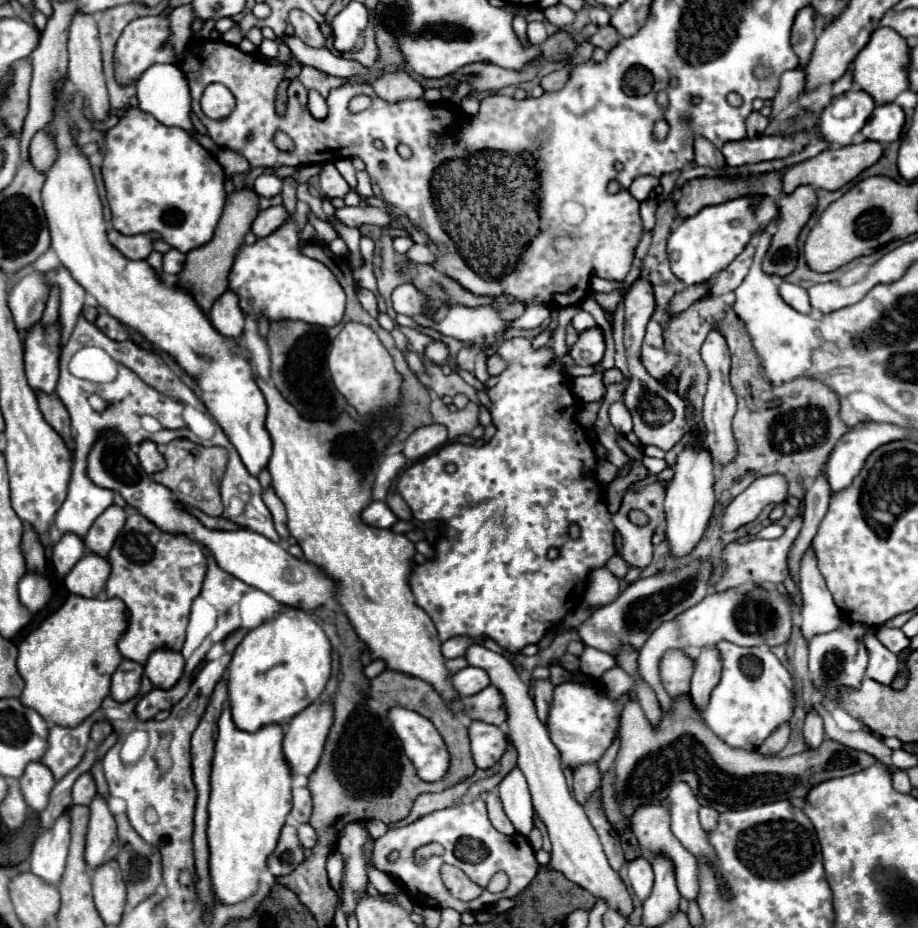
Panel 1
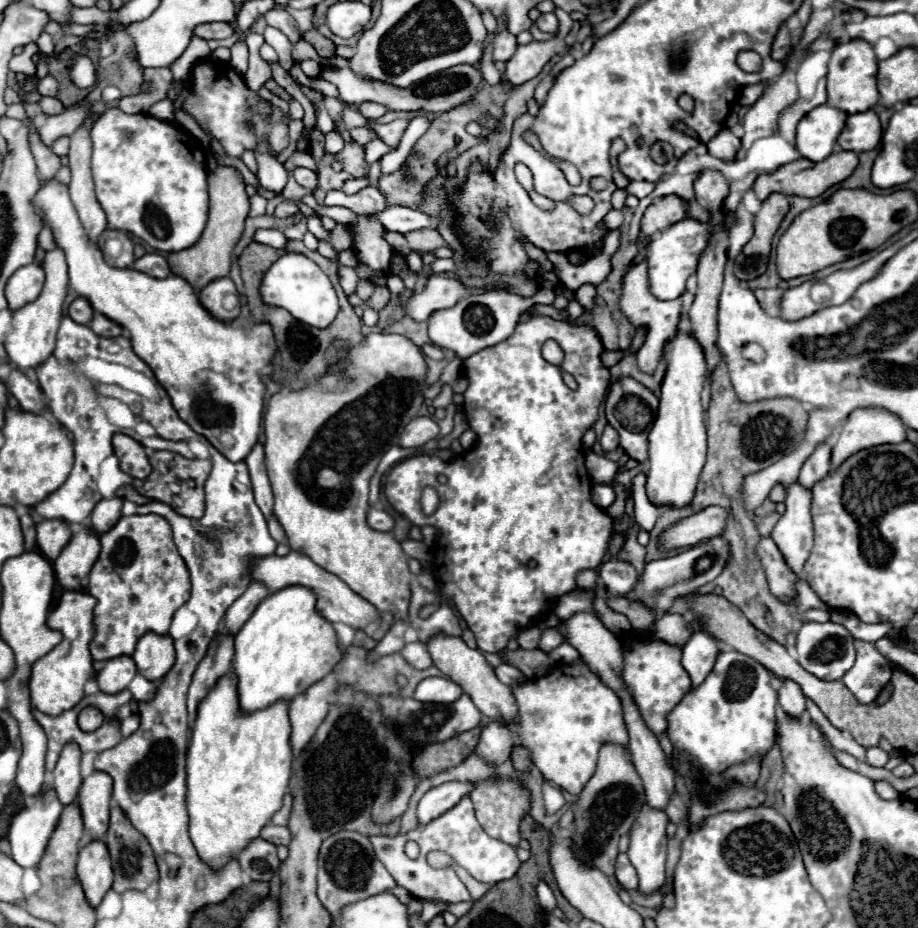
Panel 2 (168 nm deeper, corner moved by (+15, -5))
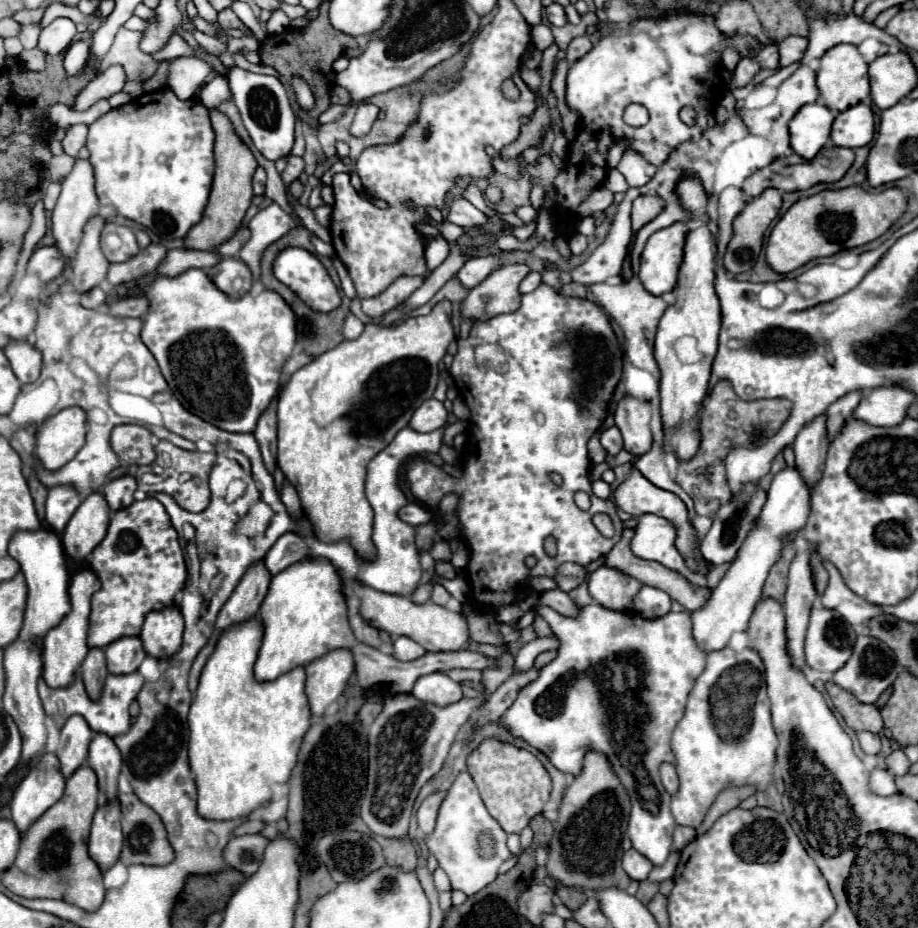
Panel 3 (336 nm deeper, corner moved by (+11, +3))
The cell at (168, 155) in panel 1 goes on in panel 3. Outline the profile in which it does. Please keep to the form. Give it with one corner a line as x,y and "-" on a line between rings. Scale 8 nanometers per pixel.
170,88
142,94
138,98
140,100
112,108
88,128
86,148
90,150
90,164
94,168
96,194
102,206
112,206
124,218
160,234
162,240
184,238
188,230
200,222
212,186
214,132
208,110
200,100
178,100

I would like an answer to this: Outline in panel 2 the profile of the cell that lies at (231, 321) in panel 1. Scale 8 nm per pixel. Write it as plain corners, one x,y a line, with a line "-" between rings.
224,276
224,278
212,280
210,284
206,284
206,286
198,292
198,296
200,296
202,306
204,306
212,316
216,316
218,320
228,320
228,322
230,322
230,320
234,320
234,318
240,314
240,306
234,308
234,310
226,310
226,308
222,306
222,298
224,298
228,292
236,294
236,286
234,286
234,282
232,282
228,276

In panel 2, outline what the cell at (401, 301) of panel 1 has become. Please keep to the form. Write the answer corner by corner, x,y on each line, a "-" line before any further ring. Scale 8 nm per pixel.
432,274
422,292
416,292
406,302
406,314
414,320
426,320
432,312
452,308
460,298
470,294
470,288
464,286
458,278
444,278

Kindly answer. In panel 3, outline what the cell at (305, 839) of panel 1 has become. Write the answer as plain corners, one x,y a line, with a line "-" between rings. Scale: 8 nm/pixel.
250,818
250,820
246,820
244,824
240,824
236,830
234,830
234,836
238,834
258,834
258,832
262,832
262,828
266,826
266,822
262,822
262,820
258,820
258,818

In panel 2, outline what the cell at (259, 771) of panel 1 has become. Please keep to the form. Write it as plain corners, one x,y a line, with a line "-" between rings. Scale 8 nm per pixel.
224,674
214,688
198,704
196,722
192,726
192,738
188,746
188,764
186,764
186,808
190,816
190,838
204,862
212,868
226,864
240,848
246,848
260,830
270,822
274,812
282,806
282,796
286,792
290,774
292,774
292,746
290,746
290,718
288,702
278,700
272,706
256,712
242,712
236,692
236,674

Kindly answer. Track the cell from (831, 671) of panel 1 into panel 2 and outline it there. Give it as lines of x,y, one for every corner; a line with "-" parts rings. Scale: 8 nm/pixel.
806,622
796,636
798,664
820,680
840,680
854,664
854,638
836,622

